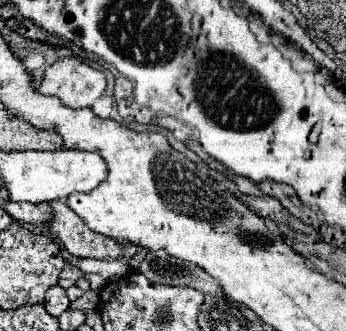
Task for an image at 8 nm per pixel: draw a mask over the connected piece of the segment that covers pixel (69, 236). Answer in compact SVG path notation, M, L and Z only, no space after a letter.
M53 201L53 219L51 219L51 233L61 239L65 249L75 257L91 257L101 261L111 261L121 255L121 245L111 237L103 237L87 229L87 225L77 217L65 203Z

